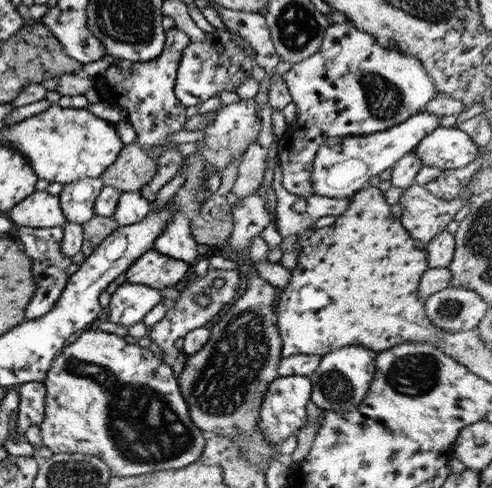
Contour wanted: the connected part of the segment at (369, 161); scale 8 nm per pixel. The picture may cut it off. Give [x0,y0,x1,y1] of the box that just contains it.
[311,111,441,198]

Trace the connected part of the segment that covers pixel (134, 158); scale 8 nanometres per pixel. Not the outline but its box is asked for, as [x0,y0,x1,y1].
[100,143,157,192]

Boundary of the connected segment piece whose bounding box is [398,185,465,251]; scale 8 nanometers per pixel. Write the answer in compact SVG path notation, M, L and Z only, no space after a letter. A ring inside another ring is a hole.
M419 185L406 189L398 204L403 209L400 217L403 227L414 239L424 242L424 251L427 251L428 241L440 234L465 206L461 194L446 200Z

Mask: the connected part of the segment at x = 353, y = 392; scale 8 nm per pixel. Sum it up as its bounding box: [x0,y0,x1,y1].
[309,345,377,411]

